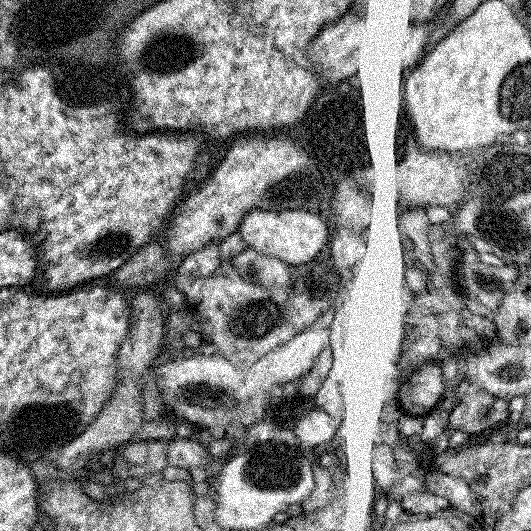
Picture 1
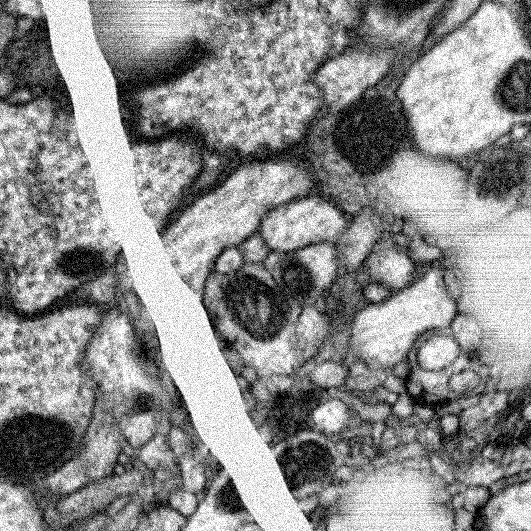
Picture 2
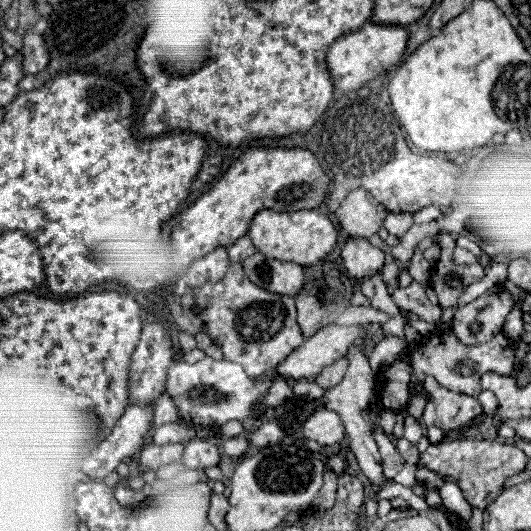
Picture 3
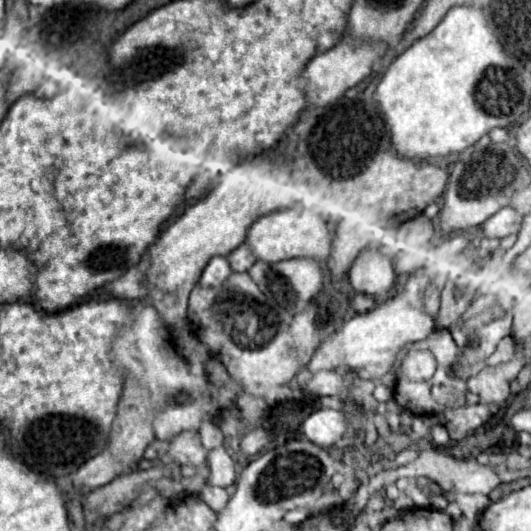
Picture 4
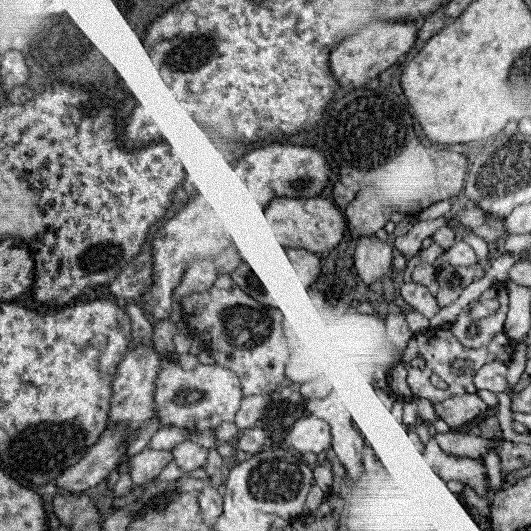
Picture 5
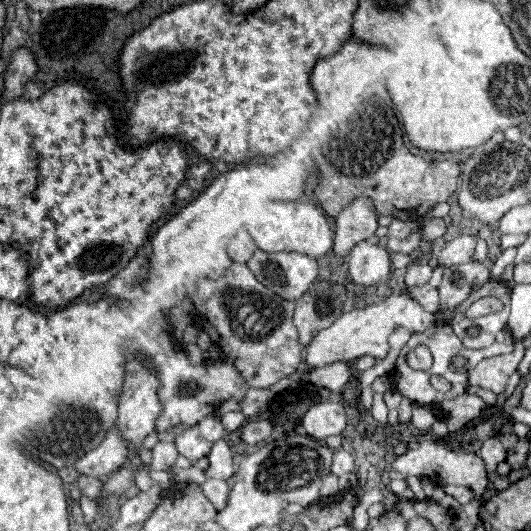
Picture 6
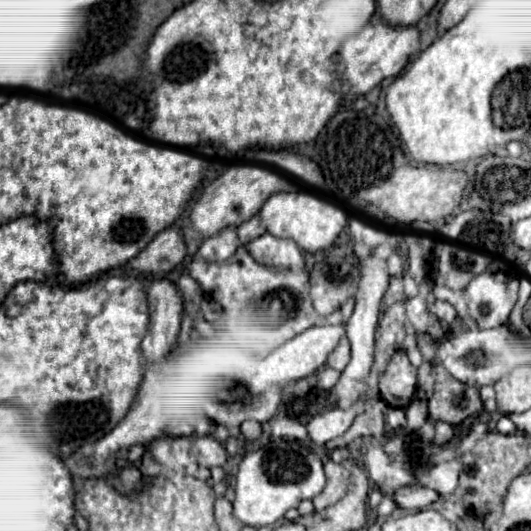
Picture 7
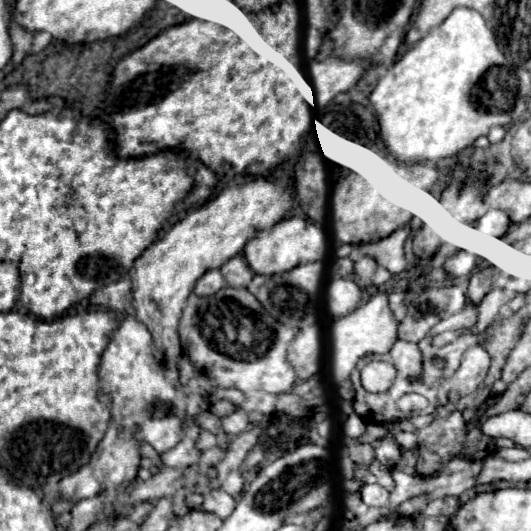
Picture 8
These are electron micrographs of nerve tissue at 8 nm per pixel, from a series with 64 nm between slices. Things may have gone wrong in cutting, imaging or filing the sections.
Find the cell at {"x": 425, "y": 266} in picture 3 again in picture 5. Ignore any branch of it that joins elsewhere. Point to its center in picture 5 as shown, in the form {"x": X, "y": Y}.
{"x": 424, "y": 275}

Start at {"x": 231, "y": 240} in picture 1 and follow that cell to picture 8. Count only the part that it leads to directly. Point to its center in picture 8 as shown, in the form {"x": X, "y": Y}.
{"x": 236, "y": 275}

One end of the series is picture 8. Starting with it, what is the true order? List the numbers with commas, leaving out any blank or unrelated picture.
8, 2, 4, 6, 5, 3, 1, 7

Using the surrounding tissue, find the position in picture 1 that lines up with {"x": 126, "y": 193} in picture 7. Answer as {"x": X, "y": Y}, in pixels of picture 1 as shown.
{"x": 112, "y": 208}

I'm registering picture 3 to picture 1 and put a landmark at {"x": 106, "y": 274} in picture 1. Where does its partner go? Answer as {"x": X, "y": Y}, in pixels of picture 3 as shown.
{"x": 117, "y": 275}

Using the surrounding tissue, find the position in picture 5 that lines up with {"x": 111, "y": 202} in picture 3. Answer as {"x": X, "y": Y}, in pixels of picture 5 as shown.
{"x": 104, "y": 208}

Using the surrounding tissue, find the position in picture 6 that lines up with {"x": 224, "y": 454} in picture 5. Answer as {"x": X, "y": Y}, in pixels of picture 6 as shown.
{"x": 234, "y": 446}

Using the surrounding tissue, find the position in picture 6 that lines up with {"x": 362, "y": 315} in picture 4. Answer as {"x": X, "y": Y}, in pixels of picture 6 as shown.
{"x": 361, "y": 307}

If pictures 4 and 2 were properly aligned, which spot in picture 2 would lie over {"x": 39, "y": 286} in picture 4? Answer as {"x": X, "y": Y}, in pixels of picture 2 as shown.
{"x": 19, "y": 288}

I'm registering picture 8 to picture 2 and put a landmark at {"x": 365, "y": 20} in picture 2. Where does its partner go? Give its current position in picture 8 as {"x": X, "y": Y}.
{"x": 341, "y": 23}

